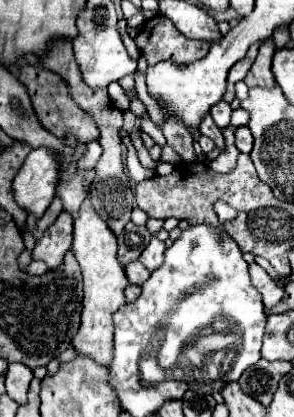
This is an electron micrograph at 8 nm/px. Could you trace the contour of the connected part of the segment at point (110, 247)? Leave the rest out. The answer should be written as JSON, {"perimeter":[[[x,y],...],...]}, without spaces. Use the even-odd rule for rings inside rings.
{"perimeter":[[[91,194],[83,200],[79,212],[73,216],[73,246],[71,252],[75,254],[81,272],[83,272],[83,312],[81,312],[81,326],[77,336],[73,338],[73,348],[81,352],[81,356],[93,356],[99,364],[109,366],[111,352],[113,352],[113,312],[125,304],[125,286],[127,276],[121,264],[117,262],[117,240],[115,234],[109,230],[107,222],[95,212],[91,206]]]}

